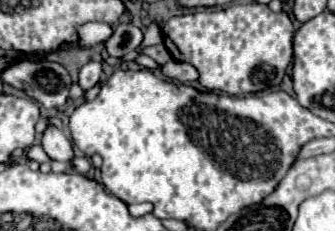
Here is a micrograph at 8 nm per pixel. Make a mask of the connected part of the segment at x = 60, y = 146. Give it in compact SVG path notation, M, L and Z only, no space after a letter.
M48 127L44 131L42 147L50 159L56 159L56 161L72 161L74 159L70 139L66 139L66 135L56 127Z

